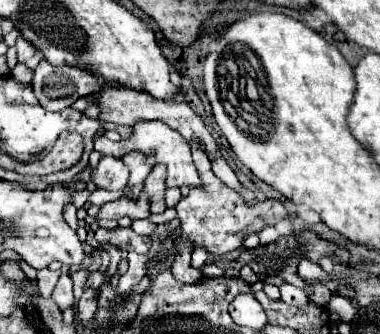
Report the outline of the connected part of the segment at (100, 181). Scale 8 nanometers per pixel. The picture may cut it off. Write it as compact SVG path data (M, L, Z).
M101 157L99 165L93 169L91 181L95 183L97 189L121 191L123 185L127 183L127 167L123 165L121 159Z

